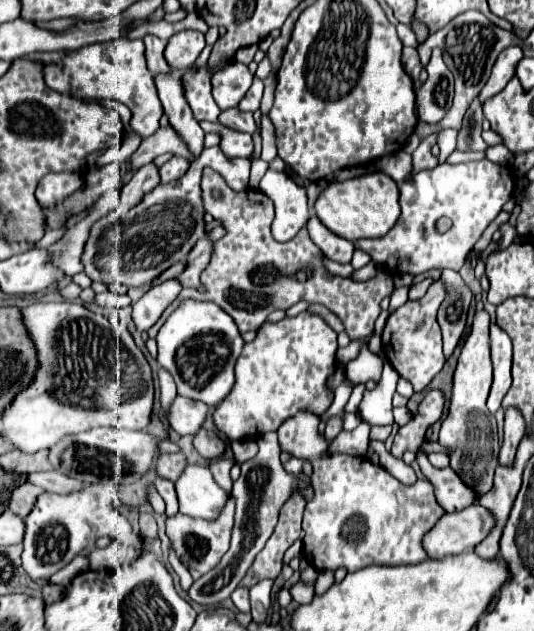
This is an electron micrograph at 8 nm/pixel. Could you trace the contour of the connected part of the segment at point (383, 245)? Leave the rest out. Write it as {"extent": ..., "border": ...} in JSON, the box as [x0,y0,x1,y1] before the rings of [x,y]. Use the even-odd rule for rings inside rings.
{"extent":[355,159,515,275],"border":[[[489,159],[469,161],[459,165],[441,163],[435,169],[419,171],[401,187],[401,219],[393,231],[381,239],[359,239],[355,247],[371,255],[371,259],[385,267],[389,273],[413,273],[421,275],[429,269],[449,267],[459,271],[467,253],[479,241],[487,225],[499,215],[501,207],[513,197],[515,175],[507,165],[493,163]],[[439,217],[451,217],[453,227],[439,235],[435,221]]]}

